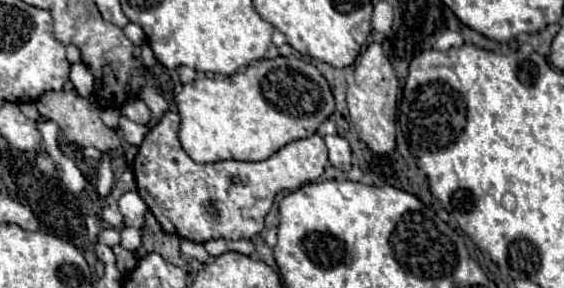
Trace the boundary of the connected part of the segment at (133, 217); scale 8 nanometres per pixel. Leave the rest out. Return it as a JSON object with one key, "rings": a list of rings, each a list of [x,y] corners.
{"rings":[[[125,192],[125,194],[119,198],[119,210],[121,210],[123,218],[125,218],[135,230],[143,230],[147,204],[141,200],[141,196],[139,196],[137,192]]]}

